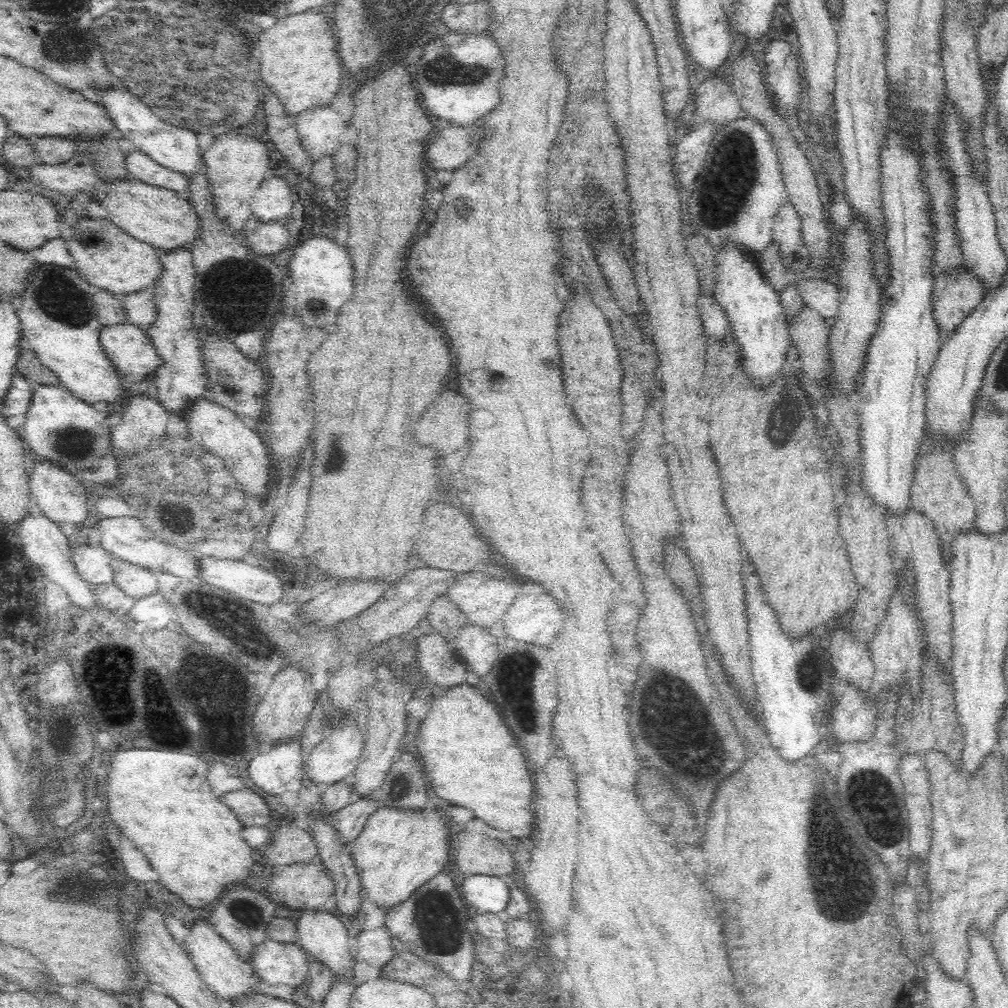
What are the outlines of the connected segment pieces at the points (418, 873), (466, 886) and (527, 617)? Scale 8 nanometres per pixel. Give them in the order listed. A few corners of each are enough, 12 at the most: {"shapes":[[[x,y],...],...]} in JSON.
{"shapes":[[[376,808],[349,846],[386,914],[442,872],[444,810]],[[470,875],[460,896],[476,913],[503,913],[509,887],[500,876]],[[536,584],[518,588],[506,638],[548,646],[564,626]]]}

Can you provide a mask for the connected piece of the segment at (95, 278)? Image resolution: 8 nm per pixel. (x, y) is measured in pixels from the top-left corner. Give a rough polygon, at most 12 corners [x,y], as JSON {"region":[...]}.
{"region":[[104,218],[63,240],[92,289],[121,297],[158,281],[160,249]]}

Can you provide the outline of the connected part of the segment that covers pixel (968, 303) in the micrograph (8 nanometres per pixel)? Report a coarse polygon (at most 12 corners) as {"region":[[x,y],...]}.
{"region":[[970,269],[935,278],[930,300],[946,340],[982,302]]}

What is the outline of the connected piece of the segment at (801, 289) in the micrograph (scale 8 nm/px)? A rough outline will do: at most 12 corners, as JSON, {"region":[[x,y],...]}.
{"region":[[819,278],[794,284],[806,307],[827,321],[839,309],[839,288]]}

